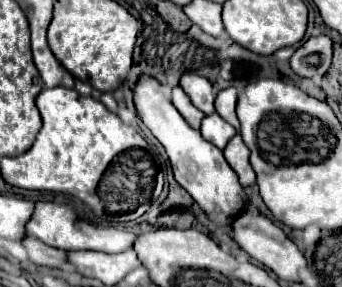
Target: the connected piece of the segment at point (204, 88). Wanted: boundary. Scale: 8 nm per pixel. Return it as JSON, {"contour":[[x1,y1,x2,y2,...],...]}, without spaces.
{"contour":[[185,73,179,81,179,87,187,93,187,97,191,99,191,103,201,109,205,115,215,113,215,93,209,81,205,81,205,77,197,77,195,73]]}

